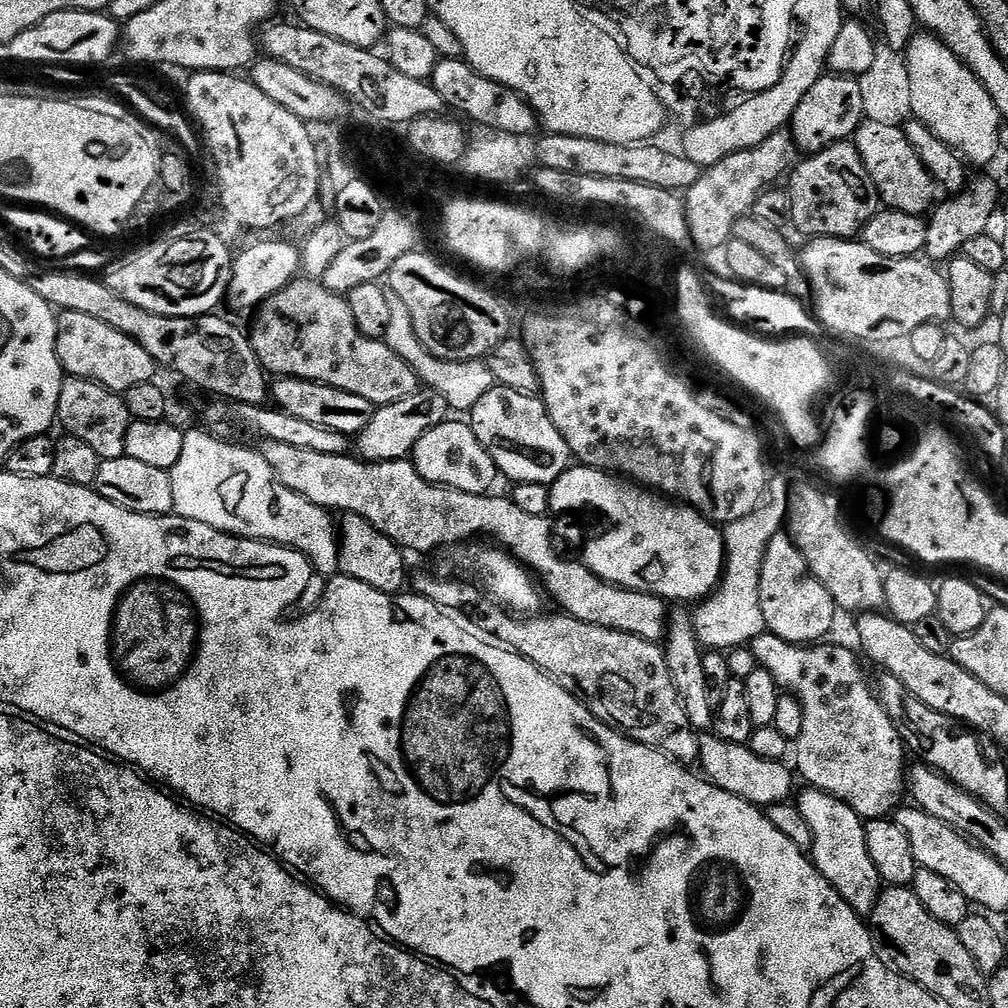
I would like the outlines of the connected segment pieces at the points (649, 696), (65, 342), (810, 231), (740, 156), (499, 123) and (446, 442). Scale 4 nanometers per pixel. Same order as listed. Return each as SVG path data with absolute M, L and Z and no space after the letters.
M416 572L413 576L411 573L410 576L410 588L415 595L425 596L427 600L434 602L434 606L444 609L449 614L464 611L470 619L476 620L477 626L475 627L485 637L499 642L505 648L511 648L513 652L526 658L531 664L537 664L553 680L559 680L560 685L571 692L577 700L583 702L602 723L615 728L629 740L645 744L647 748L658 749L663 756L669 756L678 764L692 766L699 761L698 732L692 727L691 722L686 718L684 707L680 705L678 694L674 690L674 682L670 678L670 670L666 666L664 650L660 644L652 644L634 634L587 624L567 614L559 614L560 616L540 614L535 618L517 618L511 611L505 610L491 596L481 591L475 583L472 584L443 580L442 577L435 576L432 572Z
M59 313L56 321L56 353L69 377L92 380L103 388L121 394L130 390L130 386L153 382L154 374L158 372L156 361L146 354L146 350L142 350L142 346L138 346L138 342L134 342L134 338L118 334L114 326L106 326L106 322L90 318L90 314Z
M852 142L831 144L826 150L801 159L787 177L786 191L792 207L791 227L796 227L804 238L836 236L840 240L851 240L859 237L864 225L881 207L874 182L870 174L866 174L866 166Z
M781 130L770 134L770 138L766 138L766 142L762 142L758 146L730 154L726 158L722 158L722 162L703 169L698 182L694 182L694 186L690 186L682 196L684 217L688 223L689 241L693 245L696 243L698 247L705 248L708 252L714 251L715 248L723 249L728 241L733 239L734 226L741 218L751 213L757 198L777 182L783 181L786 173L797 163L797 160L798 149L796 143L787 131Z
M437 59L430 82L434 90L438 90L438 98L442 98L442 102L449 109L453 108L454 111L469 116L476 124L485 124L488 130L524 136L532 136L537 131L536 112L517 92L512 92L506 86L478 74L463 59Z
M449 418L444 423L434 426L416 443L411 461L416 465L418 474L426 478L426 482L440 484L444 488L462 490L466 494L483 496L491 493L498 481L498 473L494 458L490 458L488 451L478 442L471 423L455 418Z

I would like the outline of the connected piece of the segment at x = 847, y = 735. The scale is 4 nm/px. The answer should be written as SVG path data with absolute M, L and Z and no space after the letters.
M766 630L757 640L752 641L750 647L757 665L765 668L776 679L777 688L795 696L804 710L802 734L794 742L795 771L799 775L801 772L813 789L841 800L865 821L882 820L891 817L901 807L903 800L900 799L905 799L906 796L906 745L895 719L891 715L888 717L887 710L872 693L872 688L856 661L857 653L852 653L840 644L828 643L820 642L815 646L787 644Z

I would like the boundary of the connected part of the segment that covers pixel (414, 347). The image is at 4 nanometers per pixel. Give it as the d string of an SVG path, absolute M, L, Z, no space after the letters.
M391 291L388 292L388 301L390 322L386 325L386 334L382 338L384 343L390 346L390 350L394 350L394 354L398 354L398 358L402 358L402 362L406 362L406 366L414 370L421 385L432 388L442 394L442 398L446 398L449 409L456 411L457 408L458 411L467 413L478 402L478 398L482 398L482 394L486 394L494 386L487 363L484 360L443 360L430 354L430 350L426 350L414 330L414 322L410 318L406 302L402 302L402 298Z

